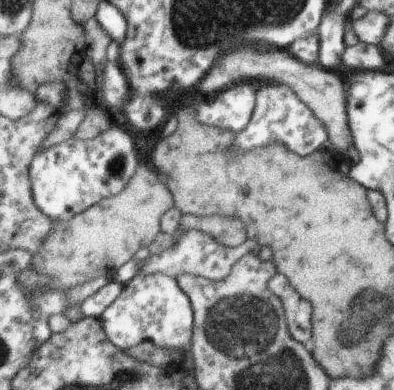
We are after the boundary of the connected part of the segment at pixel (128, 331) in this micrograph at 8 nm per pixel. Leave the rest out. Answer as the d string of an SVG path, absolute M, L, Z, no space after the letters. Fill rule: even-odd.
M138 274L124 285L121 296L101 315L107 338L119 348L136 347L150 341L157 348L176 350L183 354L178 367L192 369L191 329L193 313L189 299L166 274Z

